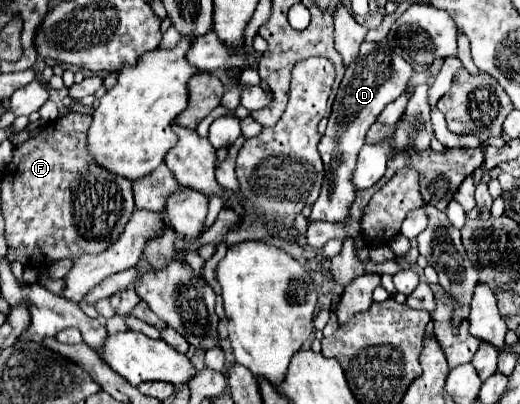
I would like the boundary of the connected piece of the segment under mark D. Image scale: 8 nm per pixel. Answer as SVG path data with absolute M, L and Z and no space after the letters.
M362 43L360 55L348 67L340 83L336 101L332 105L332 115L328 119L326 135L318 143L318 151L322 155L326 173L324 173L324 183L320 191L322 195L314 203L308 223L344 221L348 217L348 209L356 197L354 185L350 181L352 169L356 167L356 157L364 145L366 131L378 119L382 109L402 95L410 75L412 75L412 65L396 53L386 53L384 43Z

